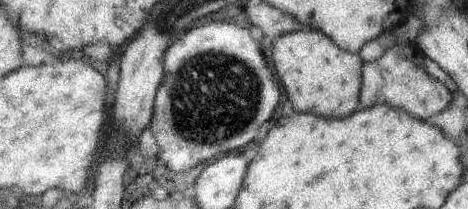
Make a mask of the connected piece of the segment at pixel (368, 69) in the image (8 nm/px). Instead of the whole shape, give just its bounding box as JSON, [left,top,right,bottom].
[359,44,451,121]

